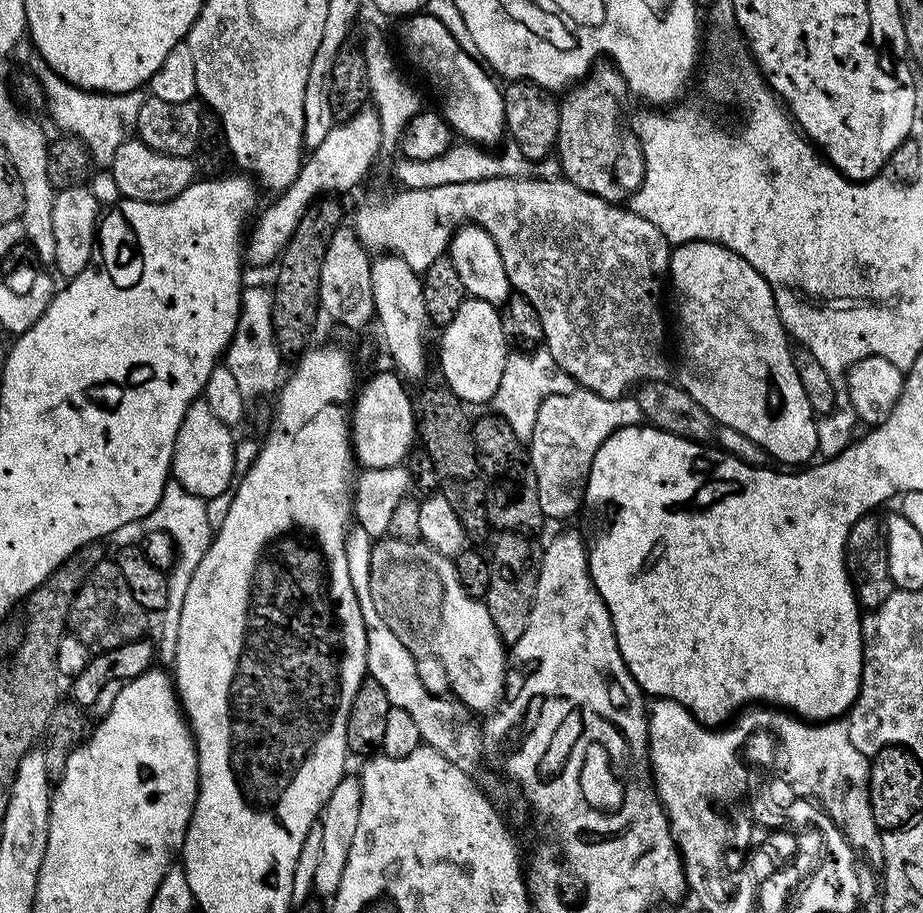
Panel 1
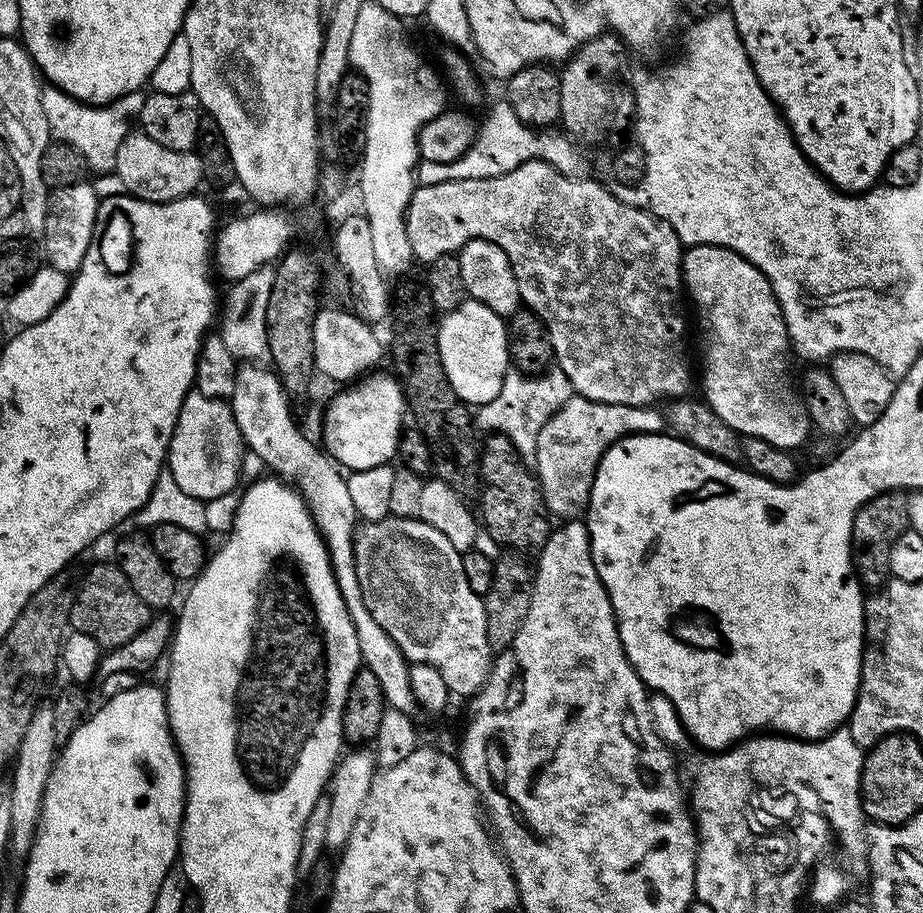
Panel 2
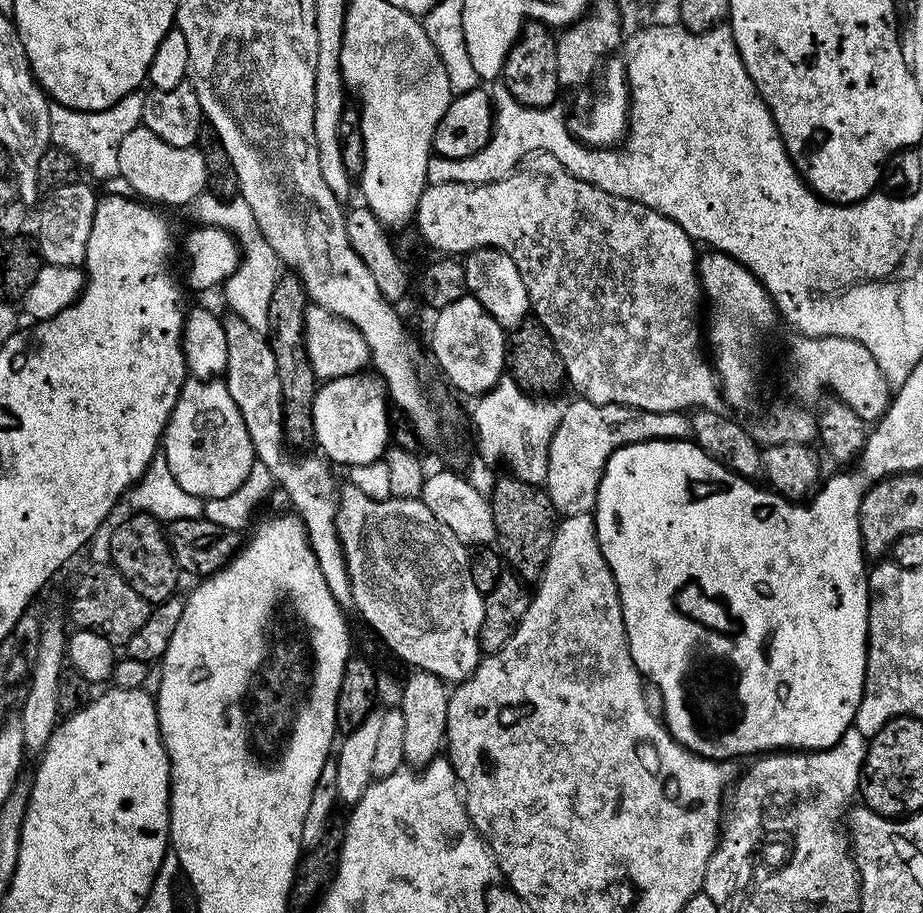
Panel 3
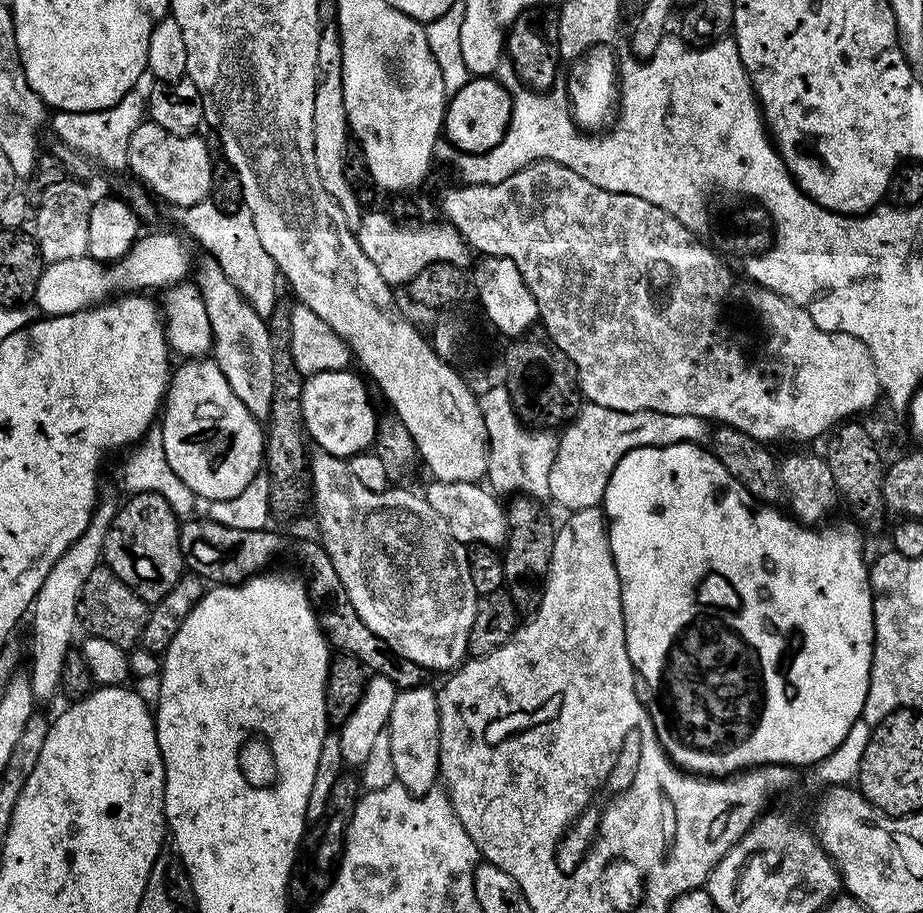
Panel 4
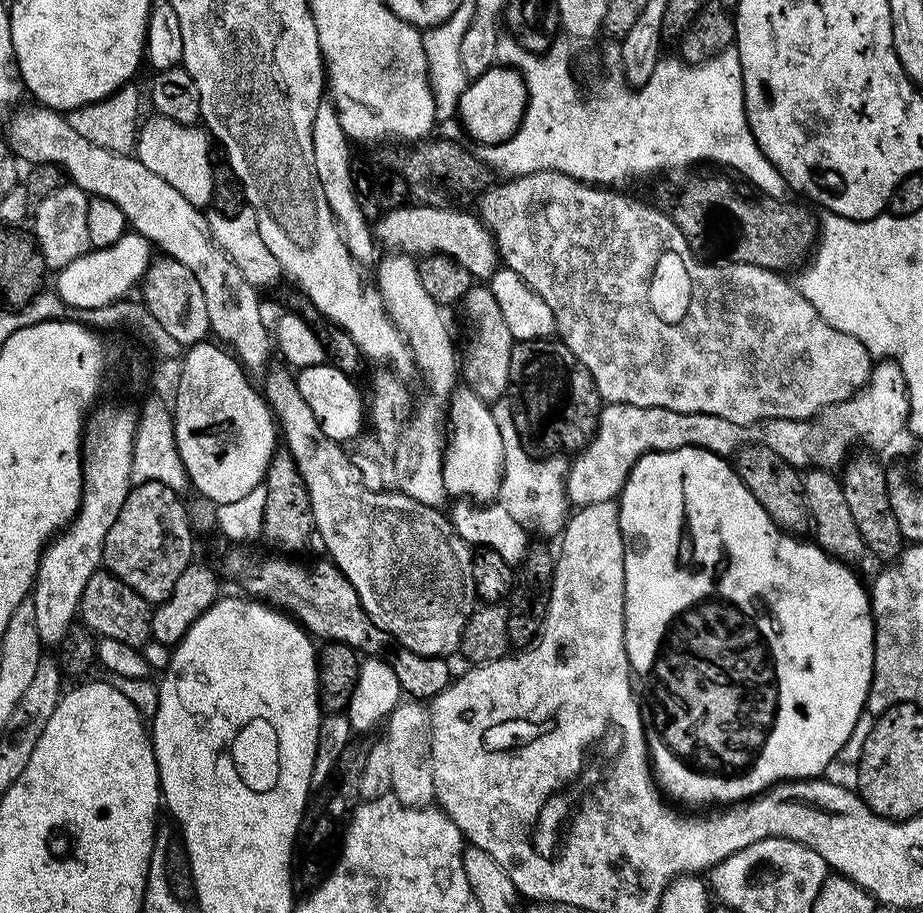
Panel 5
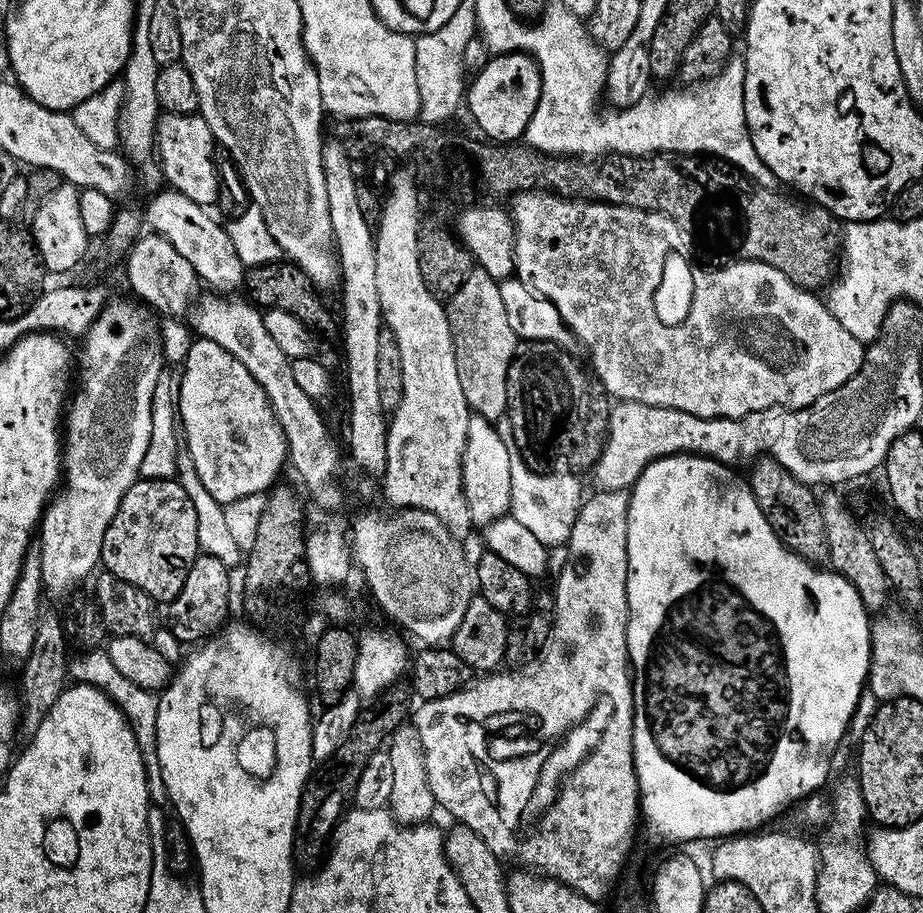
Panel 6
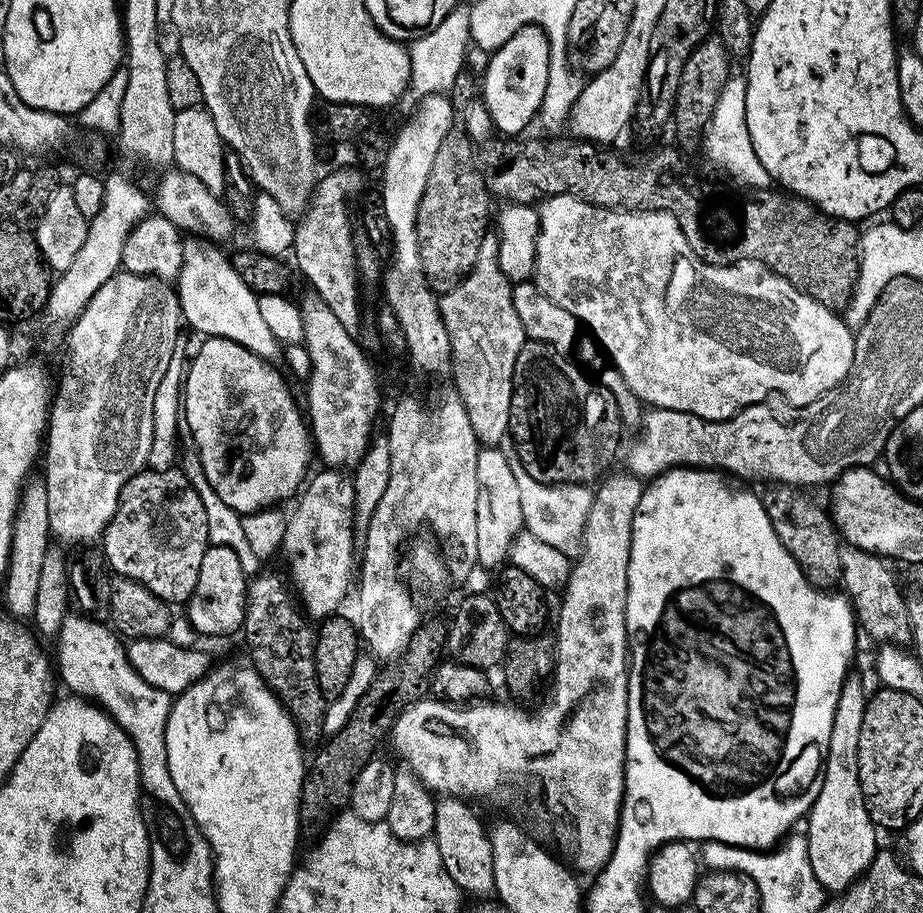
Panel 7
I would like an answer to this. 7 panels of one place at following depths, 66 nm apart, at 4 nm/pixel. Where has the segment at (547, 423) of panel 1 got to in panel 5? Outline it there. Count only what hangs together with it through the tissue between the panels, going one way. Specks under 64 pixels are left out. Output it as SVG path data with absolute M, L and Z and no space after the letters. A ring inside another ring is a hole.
M629 404L603 405L597 413L596 427L591 438L583 445L581 451L572 462L565 477L565 495L569 503L575 507L594 505L598 502L613 501L624 486L628 472L639 456L647 452L665 452L675 448L685 450L703 450L712 452L718 458L728 458L736 449L743 448L745 443L753 439L753 429L743 424L726 422L726 418L718 418L710 414L682 414L678 410L665 408L647 408L646 406L630 406Z

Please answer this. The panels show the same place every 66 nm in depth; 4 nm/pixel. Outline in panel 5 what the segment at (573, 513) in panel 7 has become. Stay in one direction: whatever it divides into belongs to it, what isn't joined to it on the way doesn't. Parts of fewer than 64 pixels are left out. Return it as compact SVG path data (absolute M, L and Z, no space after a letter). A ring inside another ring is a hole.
M505 435L503 440L503 464L502 478L498 502L503 506L508 514L519 524L523 524L526 528L537 528L544 536L559 537L563 532L566 523L566 517L570 512L570 503L565 495L565 477L562 472L556 468L551 468L548 464L542 464L532 458L525 449L525 443L515 435Z

